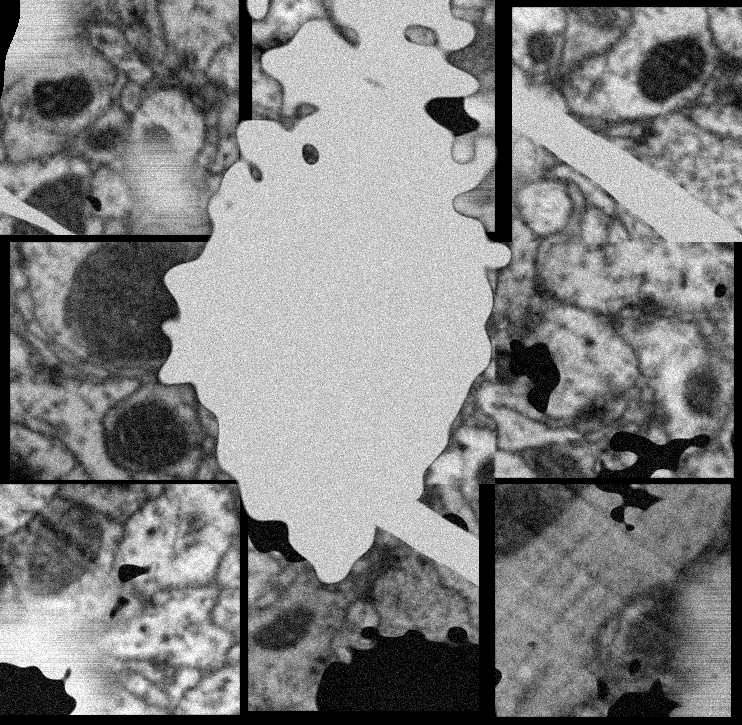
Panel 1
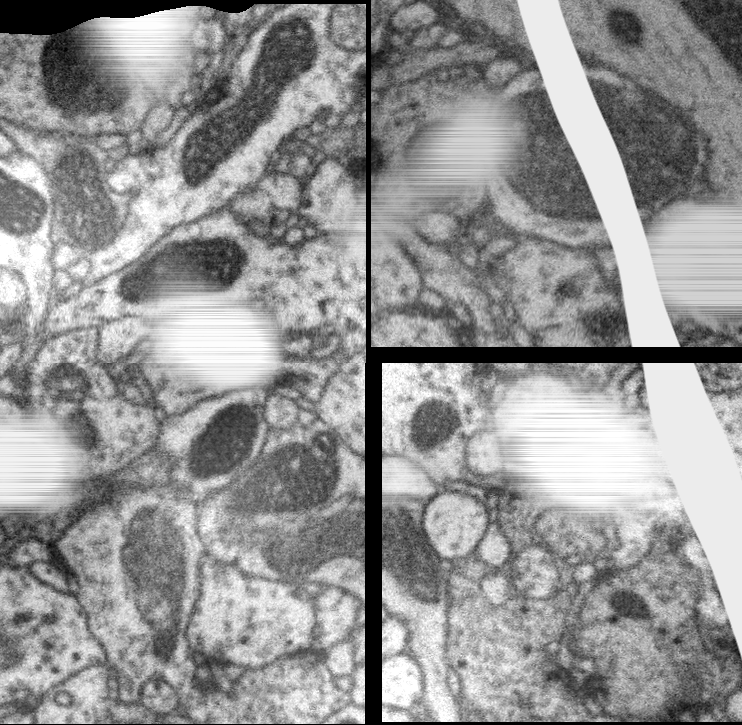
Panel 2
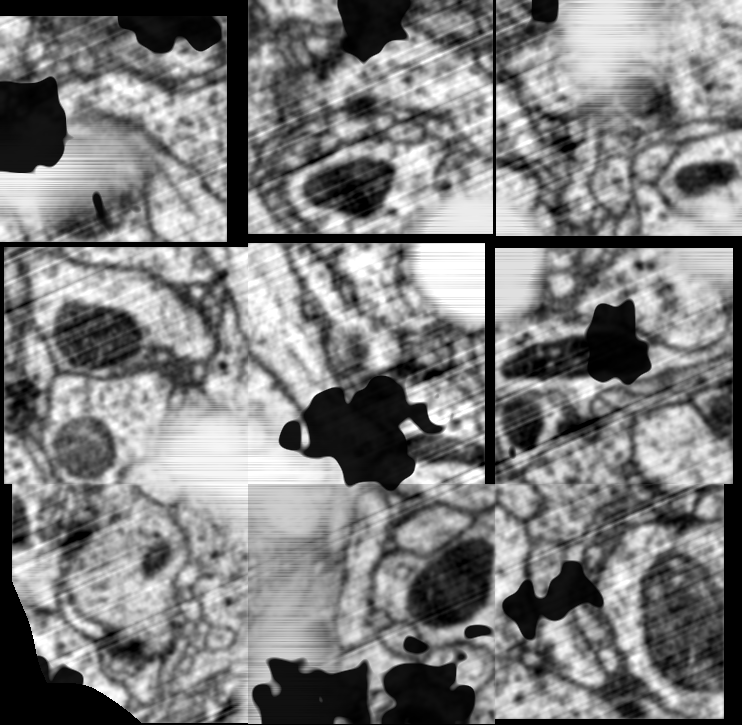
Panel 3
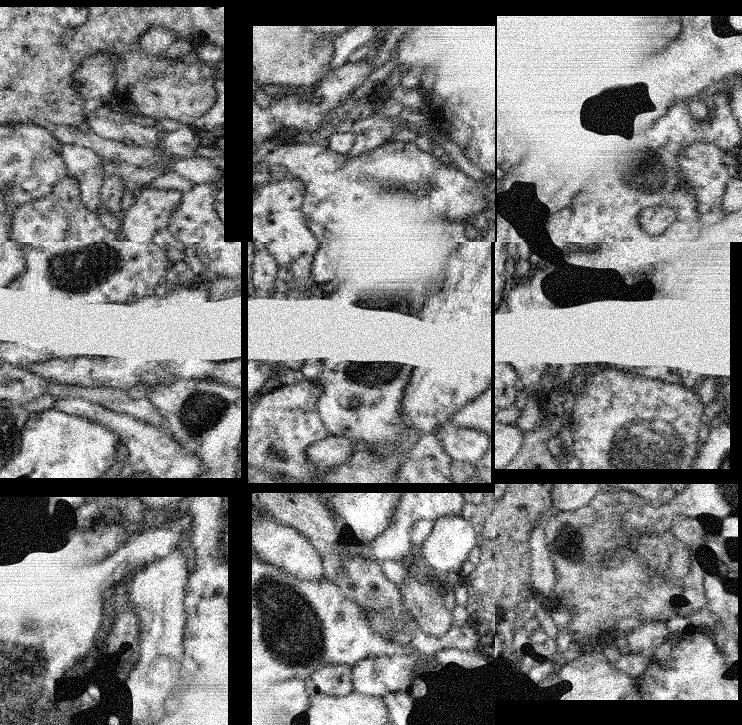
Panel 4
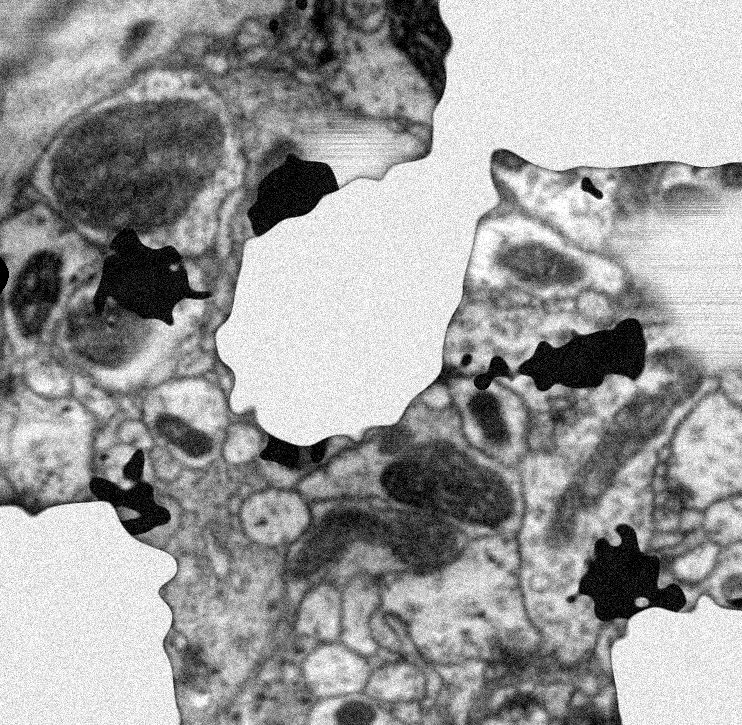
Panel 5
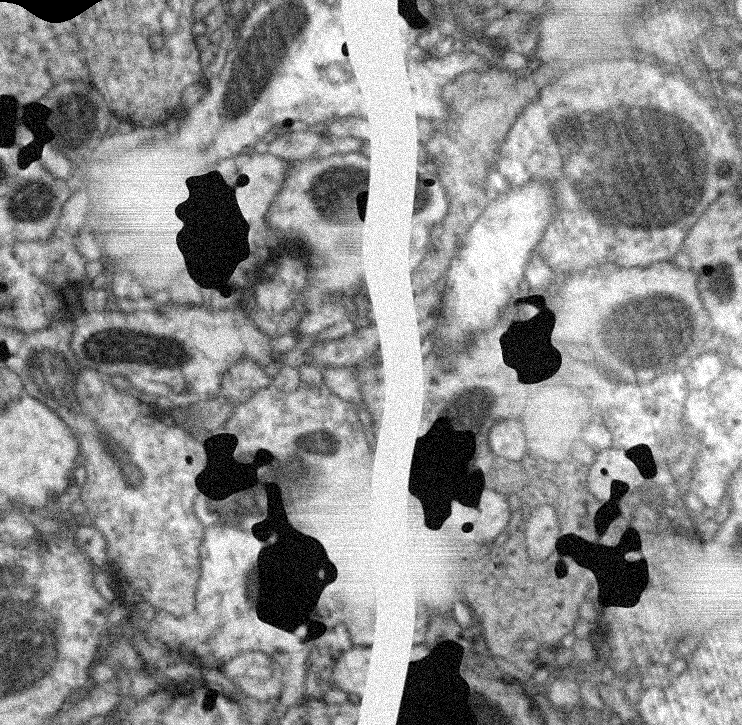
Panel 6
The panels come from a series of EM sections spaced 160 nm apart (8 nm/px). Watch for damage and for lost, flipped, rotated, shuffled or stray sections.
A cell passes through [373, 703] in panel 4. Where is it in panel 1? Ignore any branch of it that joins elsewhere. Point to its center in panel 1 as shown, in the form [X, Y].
[544, 206]

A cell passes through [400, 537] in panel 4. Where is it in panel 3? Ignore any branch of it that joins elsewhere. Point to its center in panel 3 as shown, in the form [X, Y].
[237, 379]

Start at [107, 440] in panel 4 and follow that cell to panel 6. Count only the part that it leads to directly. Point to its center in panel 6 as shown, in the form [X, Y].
[25, 450]

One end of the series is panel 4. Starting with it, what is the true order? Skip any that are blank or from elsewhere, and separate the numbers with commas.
4, 3, 6, 5, 2, 1

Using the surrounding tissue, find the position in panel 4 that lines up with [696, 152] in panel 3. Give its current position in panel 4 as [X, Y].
[23, 145]

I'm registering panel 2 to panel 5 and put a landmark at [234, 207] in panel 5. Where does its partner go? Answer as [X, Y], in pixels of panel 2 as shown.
[481, 200]

